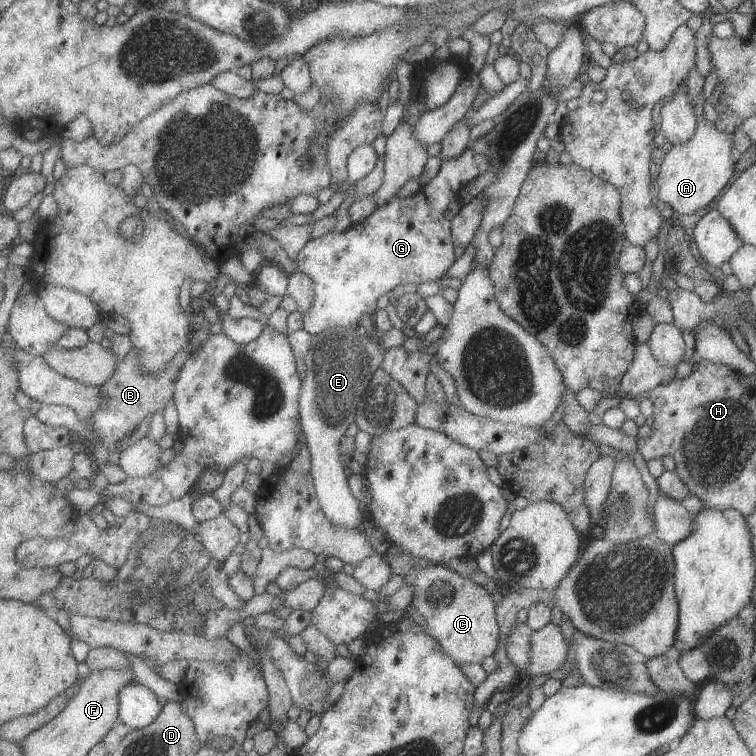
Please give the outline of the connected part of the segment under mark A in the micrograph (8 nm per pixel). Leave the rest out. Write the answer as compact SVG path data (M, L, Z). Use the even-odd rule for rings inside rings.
M703 116L696 121L696 129L691 138L686 143L673 145L653 172L655 200L663 200L673 212L681 214L693 214L696 210L705 208L721 188L726 188L733 174L734 165L729 157L731 135L725 131L717 132L713 123L706 122Z

